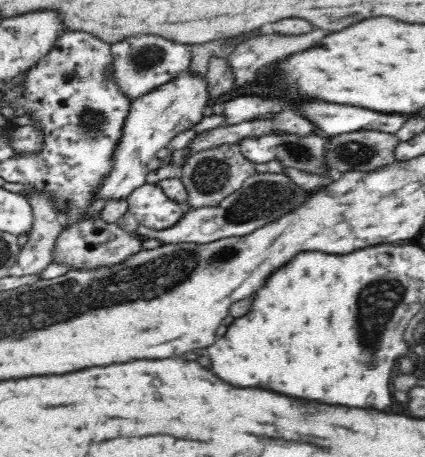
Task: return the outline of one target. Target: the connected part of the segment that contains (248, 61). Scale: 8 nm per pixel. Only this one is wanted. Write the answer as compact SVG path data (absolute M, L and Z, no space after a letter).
M315 29L305 35L261 35L255 39L248 39L235 47L225 60L232 67L236 77L236 85L241 87L257 77L257 69L263 65L269 65L277 59L283 59L291 53L299 53L303 49L309 49L317 45L327 31Z

